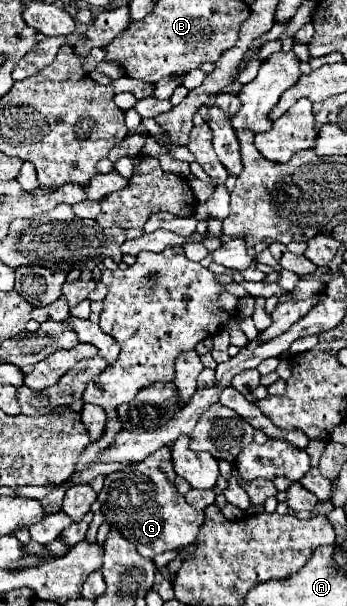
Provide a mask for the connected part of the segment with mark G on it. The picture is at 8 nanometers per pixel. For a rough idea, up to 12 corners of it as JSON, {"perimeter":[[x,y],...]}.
{"perimeter":[[170,445],[106,475],[106,523],[136,551],[192,545],[204,511],[176,491]]}

